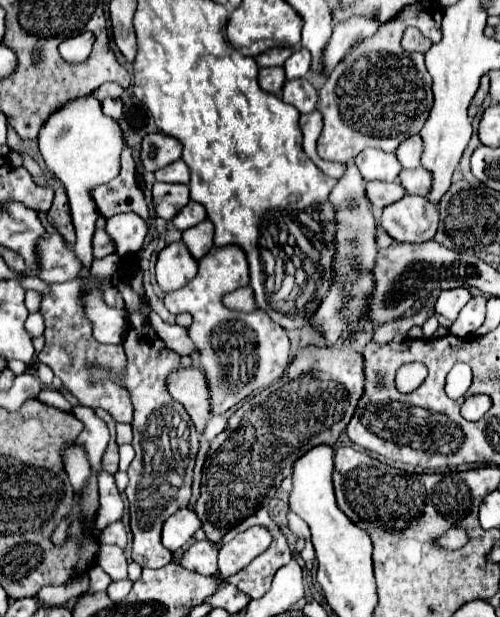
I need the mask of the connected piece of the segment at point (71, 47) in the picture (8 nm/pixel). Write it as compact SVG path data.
M91 32L78 33L60 45L60 55L70 63L86 61L92 50L95 36Z

